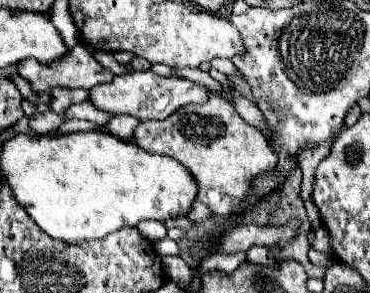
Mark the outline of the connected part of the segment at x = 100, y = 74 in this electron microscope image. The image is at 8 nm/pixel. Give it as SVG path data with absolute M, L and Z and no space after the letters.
M76 45L72 49L72 53L68 53L66 57L62 57L62 61L54 61L50 65L38 65L38 61L22 61L22 63L18 63L18 75L30 83L30 87L32 87L32 91L36 95L50 93L54 87L68 87L68 89L82 87L82 89L92 89L92 87L96 87L100 83L110 83L114 79L112 71L104 69L92 57L92 53L86 47L82 47L82 45Z

